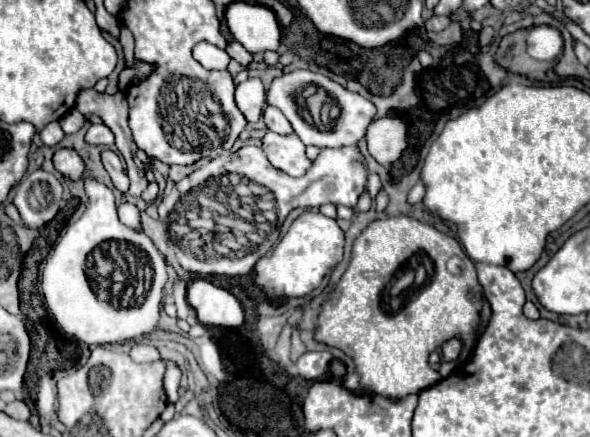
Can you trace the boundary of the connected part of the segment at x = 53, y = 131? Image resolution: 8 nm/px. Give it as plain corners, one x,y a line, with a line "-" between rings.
55,121
55,123
49,123
39,135
41,135
41,141
43,141
45,145
49,145
49,147
57,145
57,143
63,139
63,131
61,131
61,127
59,127
57,121

